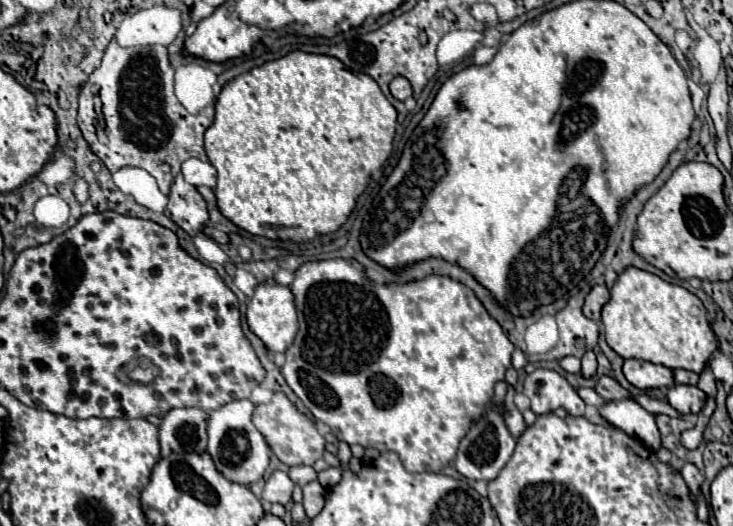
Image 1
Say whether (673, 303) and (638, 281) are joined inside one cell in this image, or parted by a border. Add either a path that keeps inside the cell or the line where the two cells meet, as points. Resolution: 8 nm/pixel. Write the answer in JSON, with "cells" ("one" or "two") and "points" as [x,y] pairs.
{"cells":"one","points":[[656,293]]}

